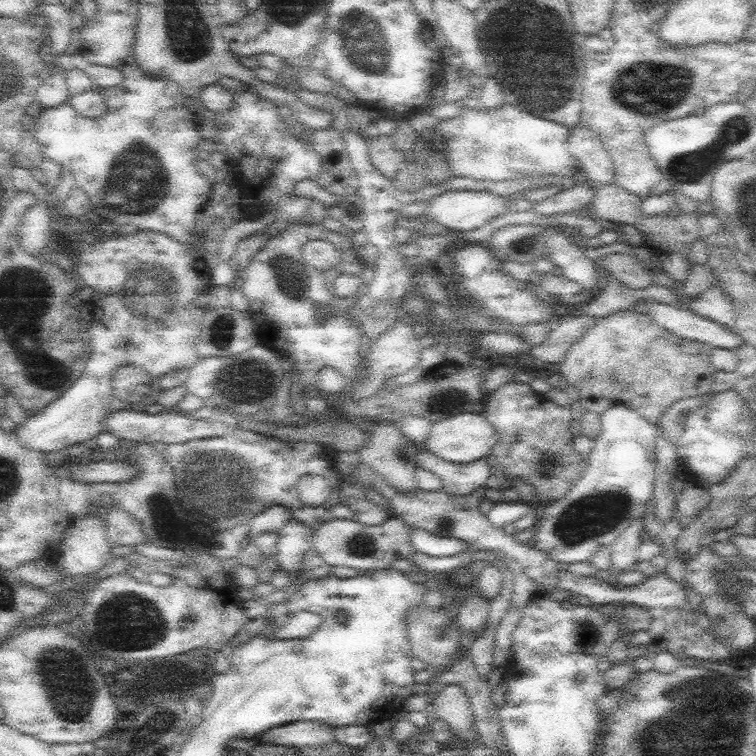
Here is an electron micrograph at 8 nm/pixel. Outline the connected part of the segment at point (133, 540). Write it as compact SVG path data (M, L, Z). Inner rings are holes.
M107 502L107 542L111 548L115 546L141 546L141 544L149 544L147 534L143 532L143 526L139 520L135 520L133 516L129 516L127 512L123 512L119 506Z

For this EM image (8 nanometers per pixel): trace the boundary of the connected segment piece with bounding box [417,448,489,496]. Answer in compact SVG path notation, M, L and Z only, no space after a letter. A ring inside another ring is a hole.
M427 448L419 450L417 466L437 474L443 482L443 490L447 494L457 494L457 496L467 496L473 494L475 490L485 490L483 484L489 478L487 460L477 460L465 466L457 466L453 462L445 462L437 458Z

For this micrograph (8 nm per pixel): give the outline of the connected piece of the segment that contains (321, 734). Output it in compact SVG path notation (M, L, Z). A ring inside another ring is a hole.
M291 722L285 726L273 726L253 738L257 744L273 744L273 746L323 746L331 744L333 730L323 722Z

